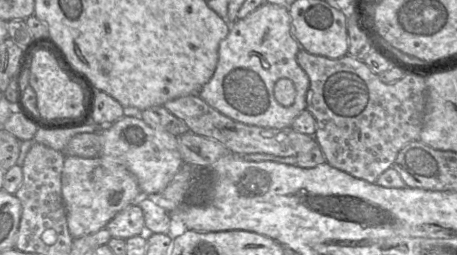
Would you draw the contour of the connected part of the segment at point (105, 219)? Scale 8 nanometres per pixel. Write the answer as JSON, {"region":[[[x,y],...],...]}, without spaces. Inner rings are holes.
{"region":[[[66,156],[62,171],[62,197],[73,239],[105,228],[117,213],[136,203],[141,196],[136,177],[113,157]]]}

